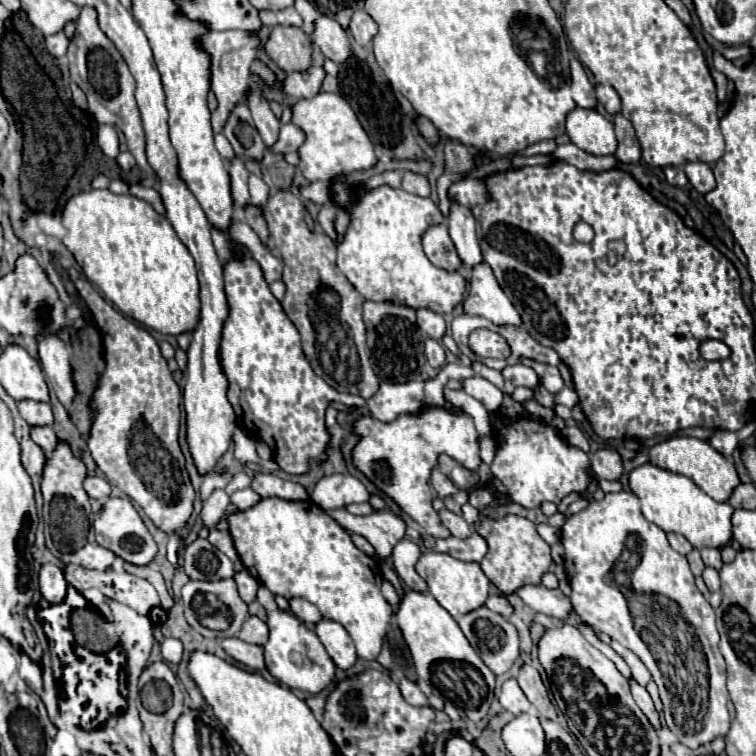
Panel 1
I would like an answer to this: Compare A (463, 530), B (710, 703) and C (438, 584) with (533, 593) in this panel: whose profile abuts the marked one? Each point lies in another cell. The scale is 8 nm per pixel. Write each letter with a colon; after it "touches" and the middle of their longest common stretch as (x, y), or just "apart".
A: apart
B: touches (571, 603)
C: apart

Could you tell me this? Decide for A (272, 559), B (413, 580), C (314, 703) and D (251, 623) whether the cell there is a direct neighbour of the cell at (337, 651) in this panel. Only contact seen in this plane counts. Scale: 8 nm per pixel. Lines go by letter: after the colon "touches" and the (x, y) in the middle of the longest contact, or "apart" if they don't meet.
A: touches (346, 631)
B: apart
C: apart
D: apart

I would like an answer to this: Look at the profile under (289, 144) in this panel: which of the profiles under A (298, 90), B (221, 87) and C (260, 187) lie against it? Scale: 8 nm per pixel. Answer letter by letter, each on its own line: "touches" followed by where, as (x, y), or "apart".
A: apart
B: apart
C: apart

